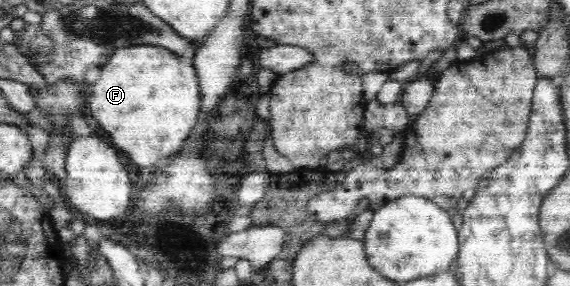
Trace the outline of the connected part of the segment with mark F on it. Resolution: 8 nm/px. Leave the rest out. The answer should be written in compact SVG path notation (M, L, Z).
M137 45L116 49L109 63L101 67L101 77L88 86L87 107L95 121L107 131L113 147L129 155L141 167L155 165L161 157L169 157L183 147L199 115L199 81L195 67L183 63L179 56L167 48L154 45Z

